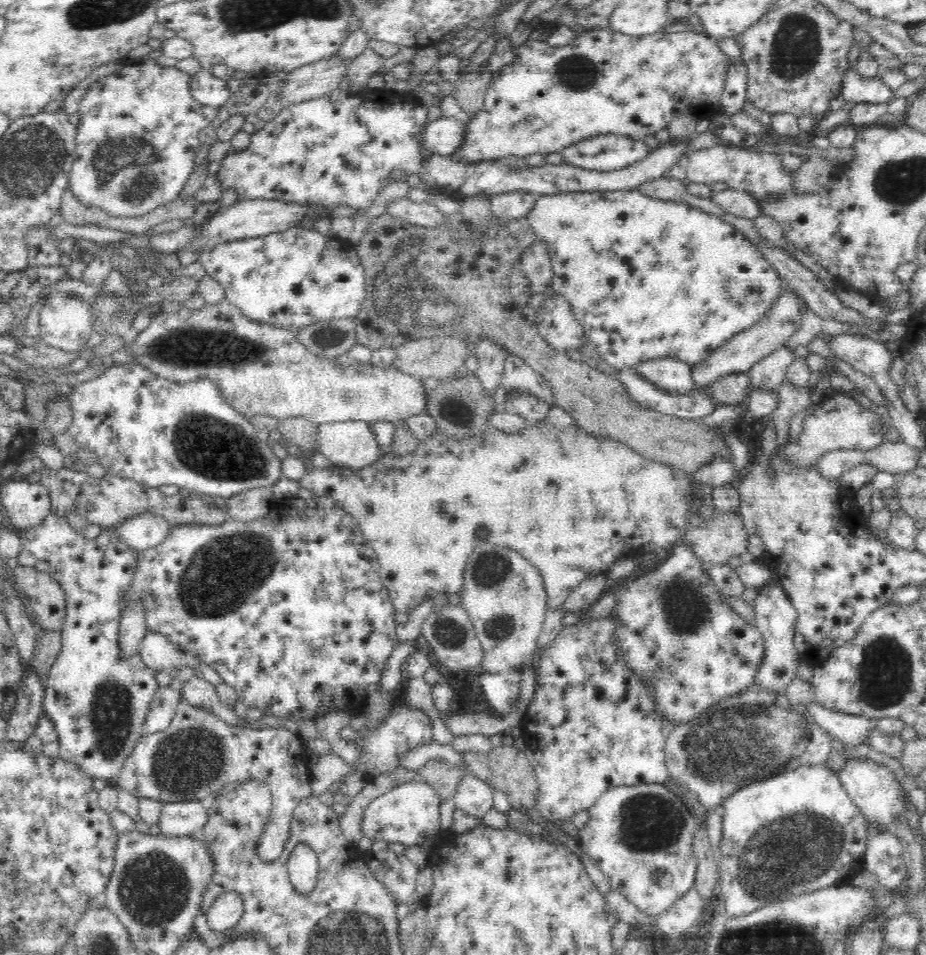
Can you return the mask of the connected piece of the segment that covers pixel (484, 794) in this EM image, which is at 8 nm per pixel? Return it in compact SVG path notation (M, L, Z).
M469 773L459 782L453 794L455 809L476 816L480 820L486 812L493 808L492 798L495 791L496 789L487 781L480 780Z

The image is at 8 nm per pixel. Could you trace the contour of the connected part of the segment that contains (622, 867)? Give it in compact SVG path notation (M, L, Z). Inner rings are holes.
M669 784L610 786L587 811L590 818L578 830L578 844L611 879L612 890L624 894L638 910L654 917L693 888L698 864L693 843L700 822Z

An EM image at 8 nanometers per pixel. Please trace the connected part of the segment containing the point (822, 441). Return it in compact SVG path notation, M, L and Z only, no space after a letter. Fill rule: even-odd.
M835 392L825 398L825 402L802 420L802 432L794 444L789 443L781 454L794 462L796 467L810 467L816 465L816 458L822 452L836 450L836 448L853 448L854 450L868 450L876 444L884 442L885 433L880 429L880 422L876 413L866 409L852 396Z

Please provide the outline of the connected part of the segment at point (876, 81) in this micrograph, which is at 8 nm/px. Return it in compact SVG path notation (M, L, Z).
M851 66L846 70L842 78L842 88L840 88L840 95L852 103L883 102L888 104L897 94L882 82L881 75L866 78Z

